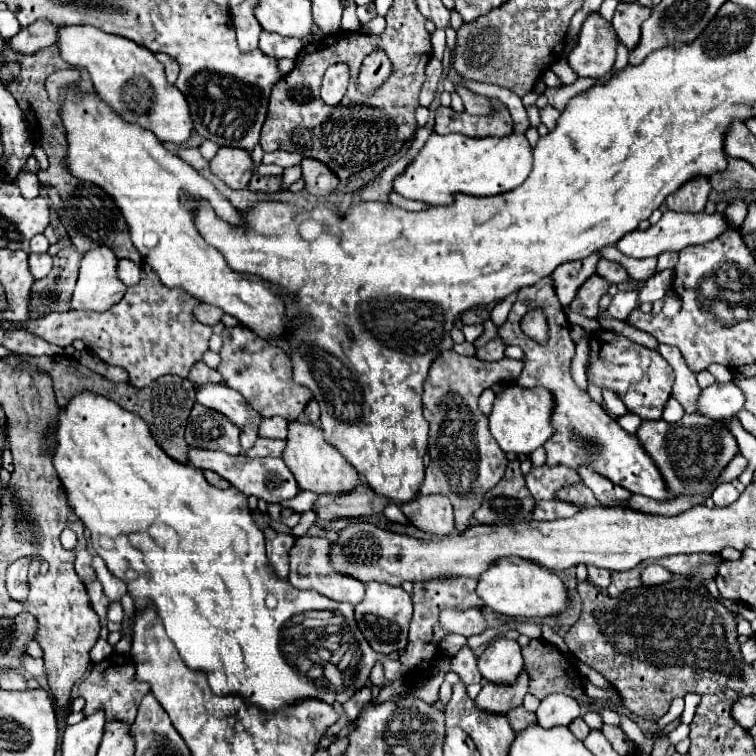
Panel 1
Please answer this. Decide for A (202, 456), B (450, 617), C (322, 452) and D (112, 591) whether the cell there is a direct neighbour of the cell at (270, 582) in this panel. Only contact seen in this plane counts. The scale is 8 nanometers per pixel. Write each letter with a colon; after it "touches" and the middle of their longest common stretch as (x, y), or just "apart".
A: touches (239, 491)
B: apart
C: apart
D: touches (112, 573)

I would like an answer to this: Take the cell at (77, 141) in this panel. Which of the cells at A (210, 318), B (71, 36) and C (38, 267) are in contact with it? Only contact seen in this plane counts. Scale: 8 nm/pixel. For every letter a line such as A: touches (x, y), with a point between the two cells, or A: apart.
A: touches (214, 305)
B: touches (125, 120)
C: apart

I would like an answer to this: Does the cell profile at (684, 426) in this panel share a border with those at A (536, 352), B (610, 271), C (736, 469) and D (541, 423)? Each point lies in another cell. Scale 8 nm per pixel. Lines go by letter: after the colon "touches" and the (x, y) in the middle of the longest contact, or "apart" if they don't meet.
A: touches (655, 466)
B: apart
C: touches (725, 468)
D: apart

